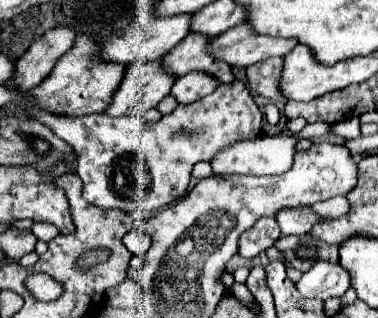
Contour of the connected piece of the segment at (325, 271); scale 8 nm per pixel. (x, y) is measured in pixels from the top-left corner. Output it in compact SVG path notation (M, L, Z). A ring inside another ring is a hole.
M319 262L301 276L295 288L303 298L341 298L341 292L349 290L349 274L339 264Z

